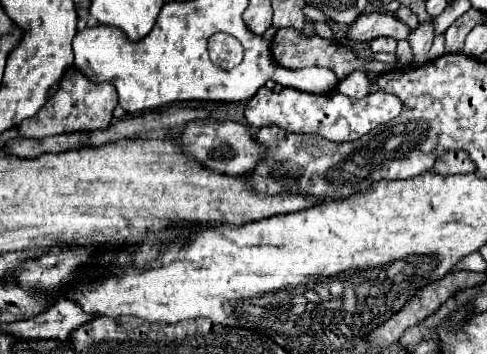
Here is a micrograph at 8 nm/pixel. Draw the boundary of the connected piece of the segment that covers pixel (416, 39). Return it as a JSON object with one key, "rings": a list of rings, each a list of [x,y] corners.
{"rings":[[[433,21],[429,23],[423,23],[419,25],[417,29],[413,29],[409,33],[409,45],[413,49],[413,65],[425,65],[427,63],[427,53],[429,53],[429,47],[433,43],[433,37],[435,37],[435,25]]]}

